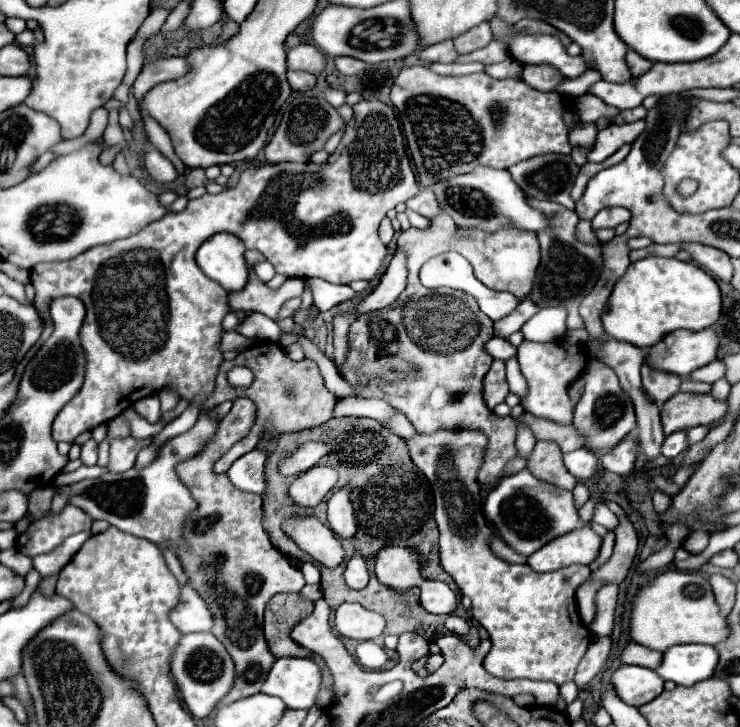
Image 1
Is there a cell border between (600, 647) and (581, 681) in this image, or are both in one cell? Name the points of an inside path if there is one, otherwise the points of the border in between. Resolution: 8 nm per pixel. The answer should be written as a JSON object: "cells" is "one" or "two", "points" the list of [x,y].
{"cells":"one","points":[[584,677]]}

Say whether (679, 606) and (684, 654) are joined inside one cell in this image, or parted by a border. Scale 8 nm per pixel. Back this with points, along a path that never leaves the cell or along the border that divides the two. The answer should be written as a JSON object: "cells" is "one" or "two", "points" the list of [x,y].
{"cells":"two","points":[[663,654],[670,647],[681,644],[702,644],[715,646]]}

